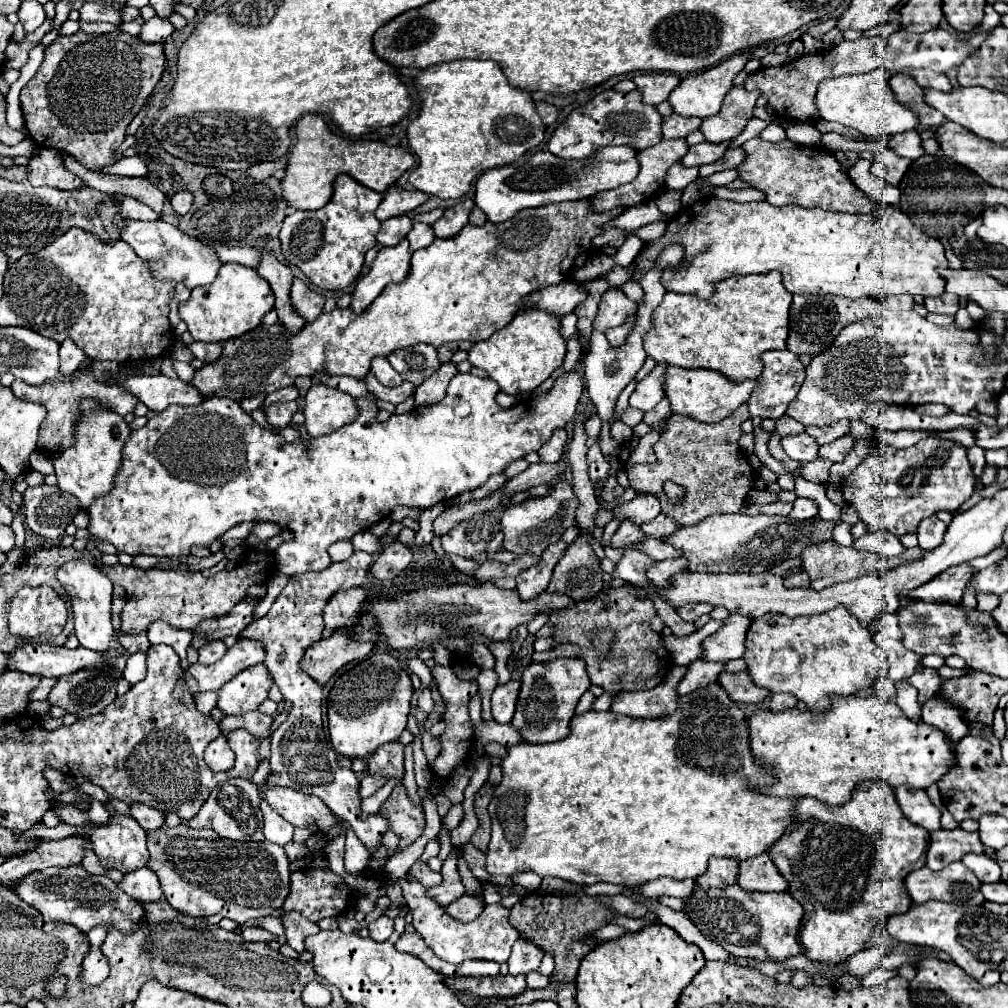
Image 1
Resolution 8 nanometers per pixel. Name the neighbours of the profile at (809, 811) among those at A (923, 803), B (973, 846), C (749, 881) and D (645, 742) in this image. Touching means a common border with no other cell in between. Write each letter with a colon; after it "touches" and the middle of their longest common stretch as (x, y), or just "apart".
A: touches (906, 816)
B: touches (927, 848)
C: touches (778, 871)
D: touches (788, 827)

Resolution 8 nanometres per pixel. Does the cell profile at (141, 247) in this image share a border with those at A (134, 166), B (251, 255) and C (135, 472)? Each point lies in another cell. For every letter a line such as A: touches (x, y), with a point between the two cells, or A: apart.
A: apart
B: touches (214, 250)
C: apart

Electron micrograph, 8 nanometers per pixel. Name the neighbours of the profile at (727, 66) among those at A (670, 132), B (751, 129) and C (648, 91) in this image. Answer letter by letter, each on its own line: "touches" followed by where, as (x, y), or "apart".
A: touches (687, 116)
B: apart
C: touches (674, 89)

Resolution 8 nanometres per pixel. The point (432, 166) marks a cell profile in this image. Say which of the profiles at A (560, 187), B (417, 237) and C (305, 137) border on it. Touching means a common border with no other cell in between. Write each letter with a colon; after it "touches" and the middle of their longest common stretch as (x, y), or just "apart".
A: touches (494, 168)
B: apart
C: touches (414, 157)

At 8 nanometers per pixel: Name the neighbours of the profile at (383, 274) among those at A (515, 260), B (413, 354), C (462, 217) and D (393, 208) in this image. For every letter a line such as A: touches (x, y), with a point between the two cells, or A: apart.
A: touches (385, 288)
B: apart
C: apart
D: apart

